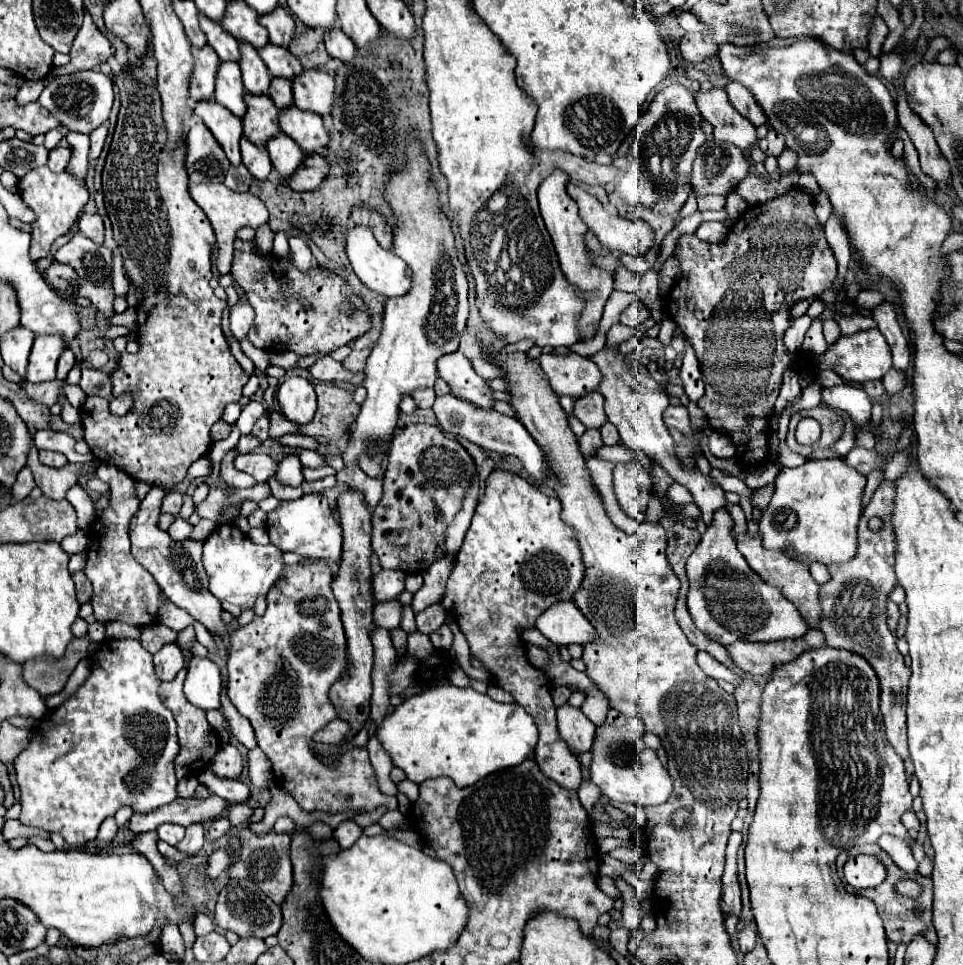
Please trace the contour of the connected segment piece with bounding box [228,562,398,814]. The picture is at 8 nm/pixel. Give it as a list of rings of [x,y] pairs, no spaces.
[[[304,562],[286,568],[286,580],[270,592],[266,598],[266,614],[254,618],[250,624],[238,628],[230,636],[228,656],[228,698],[236,710],[250,720],[258,746],[272,762],[274,780],[280,788],[288,790],[304,812],[374,812],[384,806],[388,810],[398,808],[394,796],[386,796],[378,790],[376,776],[366,750],[348,750],[334,764],[324,764],[312,750],[314,732],[322,730],[328,722],[338,718],[338,710],[328,698],[330,684],[340,680],[348,670],[346,636],[340,620],[340,608],[332,594],[332,572],[324,562]]]

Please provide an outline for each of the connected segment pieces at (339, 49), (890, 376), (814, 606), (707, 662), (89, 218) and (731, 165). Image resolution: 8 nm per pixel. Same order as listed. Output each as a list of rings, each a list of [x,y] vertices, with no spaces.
[[[338,26],[324,34],[324,44],[326,44],[326,52],[328,52],[332,58],[342,60],[344,64],[352,62],[354,56],[356,56],[356,48],[354,48],[352,40],[350,40]]]
[[[892,368],[883,377],[882,383],[886,391],[889,394],[894,395],[900,393],[904,389],[907,383],[907,377],[905,374],[900,374],[898,371]]]
[[[750,534],[748,536],[742,536],[742,538],[738,538],[738,546],[740,546],[742,556],[748,560],[750,568],[754,572],[758,572],[762,576],[762,580],[766,580],[766,584],[778,588],[780,594],[798,608],[798,612],[804,618],[806,626],[818,628],[820,626],[820,620],[822,620],[822,608],[820,608],[818,584],[810,576],[808,568],[802,568],[802,564],[794,564],[794,560],[790,560],[790,556],[782,556],[782,552],[764,550],[762,548],[762,542],[760,542],[760,536],[750,536]]]
[[[698,652],[698,666],[710,676],[710,678],[716,678],[716,680],[726,680],[726,682],[736,682],[736,676],[732,672],[728,672],[726,666],[718,664],[712,656],[708,656],[706,652]]]
[[[82,214],[78,220],[78,228],[86,238],[94,240],[96,244],[104,242],[104,222],[98,214]]]
[[[708,140],[698,148],[692,168],[692,190],[696,198],[710,194],[726,196],[740,184],[748,170],[750,164],[740,148],[718,140]]]

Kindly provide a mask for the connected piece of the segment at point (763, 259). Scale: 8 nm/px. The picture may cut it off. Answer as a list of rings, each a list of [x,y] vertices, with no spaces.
[[[794,188],[790,192],[786,192],[784,196],[778,196],[762,206],[750,206],[730,228],[730,232],[726,234],[726,238],[718,244],[712,244],[712,242],[704,242],[696,236],[680,236],[678,242],[676,242],[676,250],[674,250],[674,258],[678,260],[680,264],[680,280],[676,282],[676,286],[672,288],[672,292],[668,294],[666,298],[666,304],[668,304],[668,314],[672,312],[672,320],[676,322],[676,326],[682,330],[686,342],[694,348],[696,356],[698,356],[698,362],[700,362],[700,370],[702,370],[702,378],[704,378],[704,384],[706,384],[706,394],[700,398],[698,406],[706,412],[706,418],[710,422],[710,426],[728,436],[734,446],[736,446],[736,454],[738,454],[738,460],[746,466],[752,466],[756,462],[764,462],[768,456],[770,456],[770,450],[768,450],[768,442],[766,442],[766,422],[770,418],[770,410],[776,402],[776,396],[780,392],[780,386],[782,386],[782,376],[788,368],[796,368],[800,366],[798,358],[788,354],[786,346],[784,346],[784,332],[790,328],[792,324],[792,318],[790,318],[790,310],[794,308],[796,302],[800,300],[806,300],[806,298],[812,298],[812,296],[820,296],[826,288],[830,288],[830,284],[834,282],[836,278],[836,264],[834,264],[834,254],[824,238],[824,228],[816,222],[816,216],[814,216],[814,202],[812,198],[800,190],[800,188]]]

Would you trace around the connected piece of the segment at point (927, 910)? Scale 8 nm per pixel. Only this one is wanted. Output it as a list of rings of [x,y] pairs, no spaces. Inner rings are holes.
[[[884,852],[884,868],[886,868],[886,872],[888,872],[888,876],[886,876],[886,880],[884,880],[878,888],[874,888],[874,904],[876,904],[876,908],[878,908],[880,918],[884,920],[884,928],[886,928],[888,940],[892,940],[892,942],[896,942],[896,944],[900,944],[900,942],[908,944],[908,942],[912,940],[912,936],[922,934],[922,936],[926,936],[926,938],[934,944],[934,926],[932,926],[932,884],[930,884],[930,878],[924,878],[924,876],[920,876],[920,874],[916,874],[914,878],[910,878],[904,870],[900,870],[900,868],[892,862],[892,858],[890,858],[886,852]],[[900,880],[914,880],[914,882],[920,882],[920,886],[922,886],[920,896],[918,896],[916,900],[902,896],[902,894],[896,890],[896,884],[898,884]]]

